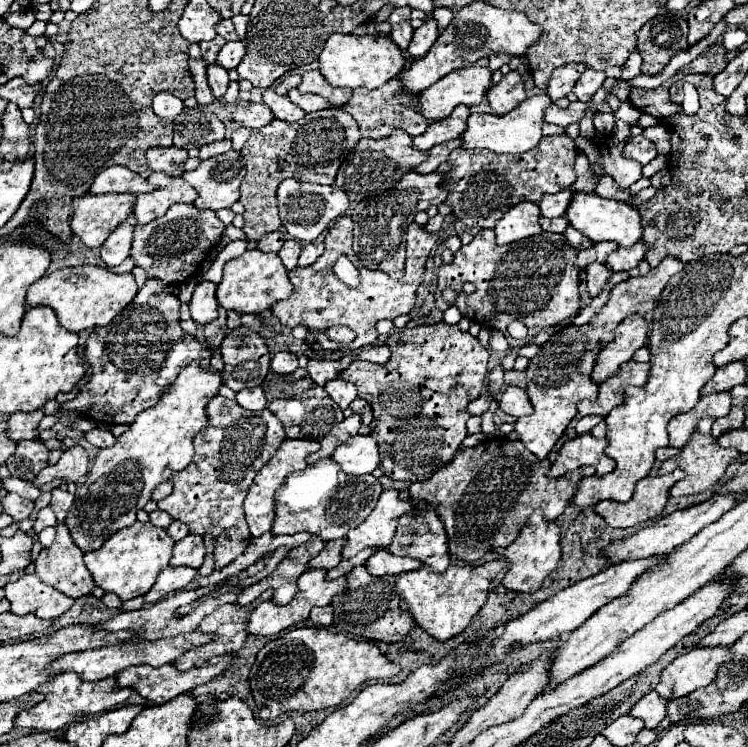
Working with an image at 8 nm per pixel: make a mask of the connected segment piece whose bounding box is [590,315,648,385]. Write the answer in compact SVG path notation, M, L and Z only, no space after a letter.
M632 315L628 319L624 319L616 331L614 331L614 339L596 355L596 365L592 369L592 381L594 383L602 383L606 381L612 373L616 373L616 369L630 361L632 355L646 343L646 321L640 315Z

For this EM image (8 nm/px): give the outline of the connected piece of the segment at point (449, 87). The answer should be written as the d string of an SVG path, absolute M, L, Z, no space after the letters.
M470 65L456 69L418 95L418 111L428 119L444 119L456 105L480 105L490 87L490 69L486 65Z

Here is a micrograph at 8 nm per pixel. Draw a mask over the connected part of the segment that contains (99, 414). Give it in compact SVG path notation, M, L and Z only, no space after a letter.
M146 279L134 301L110 325L96 327L90 333L86 341L86 361L92 367L92 377L72 401L58 405L56 415L78 413L104 425L130 425L140 411L160 401L164 389L174 383L186 365L196 361L208 369L212 351L182 331L178 311L178 297L166 295L160 281Z

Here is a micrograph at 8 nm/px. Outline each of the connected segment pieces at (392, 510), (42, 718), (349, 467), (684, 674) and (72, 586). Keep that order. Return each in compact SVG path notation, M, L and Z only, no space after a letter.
M386 489L380 495L374 511L356 529L346 533L348 541L342 549L342 559L350 559L366 547L388 547L396 531L398 517L408 509L412 509L410 501L400 501L396 489Z
M60 673L52 681L42 683L36 691L44 695L44 701L34 705L32 709L22 709L14 719L16 727L28 727L36 731L56 731L80 717L110 711L116 705L122 705L132 693L132 689L114 689L114 677L108 677L104 681L82 681L80 677L76 677L76 673Z
M356 435L352 441L346 441L332 455L344 473L348 475L364 475L372 473L380 463L378 443L370 435Z
M700 647L678 655L664 671L656 691L666 699L684 697L710 685L722 663L732 659L730 647Z
M58 521L54 529L54 541L50 547L44 547L34 561L36 575L72 599L90 595L94 581L82 561L80 549L76 549L64 523Z

